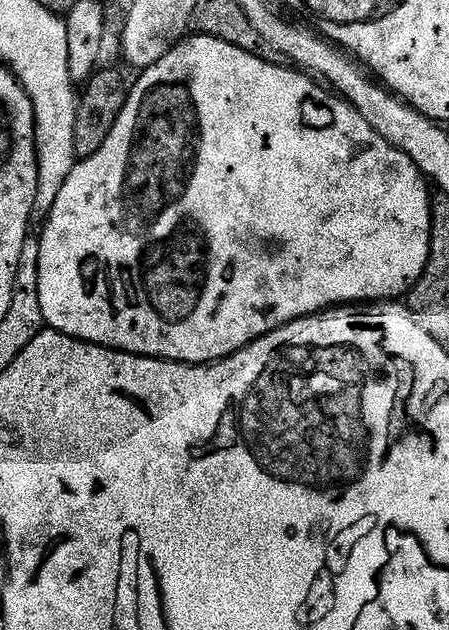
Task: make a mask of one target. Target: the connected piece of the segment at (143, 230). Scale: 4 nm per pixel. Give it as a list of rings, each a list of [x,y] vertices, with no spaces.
[[[190,34],[178,41],[164,58],[160,58],[152,67],[145,69],[138,81],[133,81],[126,97],[126,105],[116,122],[112,126],[112,134],[104,138],[104,146],[96,150],[96,154],[79,159],[74,165],[72,174],[68,174],[68,182],[56,194],[56,202],[50,211],[49,220],[45,221],[43,232],[40,232],[38,245],[40,246],[40,266],[38,267],[38,281],[40,282],[40,310],[43,321],[53,331],[62,332],[65,336],[71,336],[77,340],[84,340],[87,344],[100,344],[104,348],[114,348],[117,352],[131,352],[134,356],[152,356],[155,360],[177,360],[183,364],[213,364],[216,360],[239,352],[253,340],[267,336],[270,332],[299,320],[305,316],[313,316],[316,312],[324,312],[327,308],[353,304],[355,302],[377,302],[398,298],[401,294],[409,293],[414,287],[415,280],[422,277],[426,263],[430,261],[430,226],[432,223],[432,211],[430,212],[430,192],[428,181],[422,171],[400,150],[396,150],[364,118],[355,108],[346,103],[341,96],[327,90],[317,79],[311,78],[305,71],[295,70],[290,66],[271,64],[269,59],[253,52],[246,52],[242,48],[232,46],[215,36],[203,36]]]

